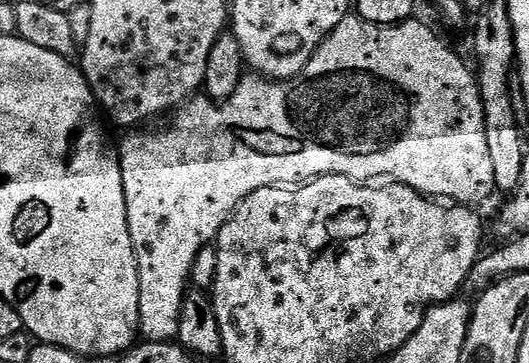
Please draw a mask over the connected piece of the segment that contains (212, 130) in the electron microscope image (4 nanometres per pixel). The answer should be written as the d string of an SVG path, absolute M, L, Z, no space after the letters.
M346 16L341 23L334 28L334 30L326 36L321 42L321 47L311 56L311 60L303 69L297 73L294 78L288 80L274 80L266 78L264 76L246 76L241 79L239 88L235 88L235 92L223 103L215 102L208 96L194 96L180 107L172 115L173 127L170 130L149 130L153 128L137 128L122 140L121 146L119 145L119 157L121 159L121 171L123 172L123 196L125 197L125 203L127 204L127 224L129 225L129 231L131 232L131 244L133 245L133 251L135 252L135 260L137 261L137 267L139 268L139 324L141 325L139 334L142 339L151 342L171 342L176 339L179 332L179 320L181 319L181 309L183 308L183 300L187 291L190 289L190 278L192 276L192 265L195 264L196 257L199 256L199 252L205 246L216 243L217 234L223 228L223 224L227 224L229 217L239 208L239 204L247 196L251 196L251 192L255 192L259 188L271 188L272 186L284 186L286 188L296 187L298 184L304 184L314 178L322 178L324 174L337 174L341 178L347 178L350 180L388 180L393 184L400 184L402 186L410 186L413 190L418 190L420 194L424 194L426 198L432 198L434 200L448 200L453 204L460 204L470 208L476 207L476 202L485 202L492 194L495 194L497 185L495 184L495 171L491 164L491 155L487 148L487 132L485 131L485 117L483 116L483 104L481 103L481 89L477 86L477 79L474 71L465 67L465 62L432 30L429 26L424 26L423 23L417 22L418 20L410 20L408 22L401 22L398 26L376 26L371 24L367 20L363 20L359 16Z

